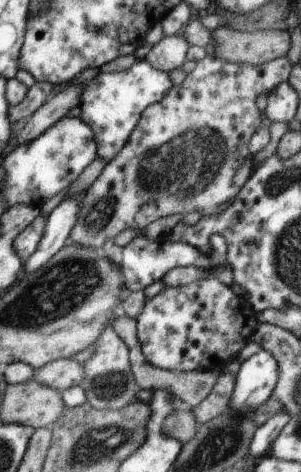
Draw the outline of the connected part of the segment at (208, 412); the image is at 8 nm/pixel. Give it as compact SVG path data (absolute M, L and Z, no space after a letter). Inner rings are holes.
M221 373L210 394L203 398L196 408L191 410L198 426L207 424L210 420L214 420L214 418L226 412L230 405L235 382L235 376L232 376L232 374Z

